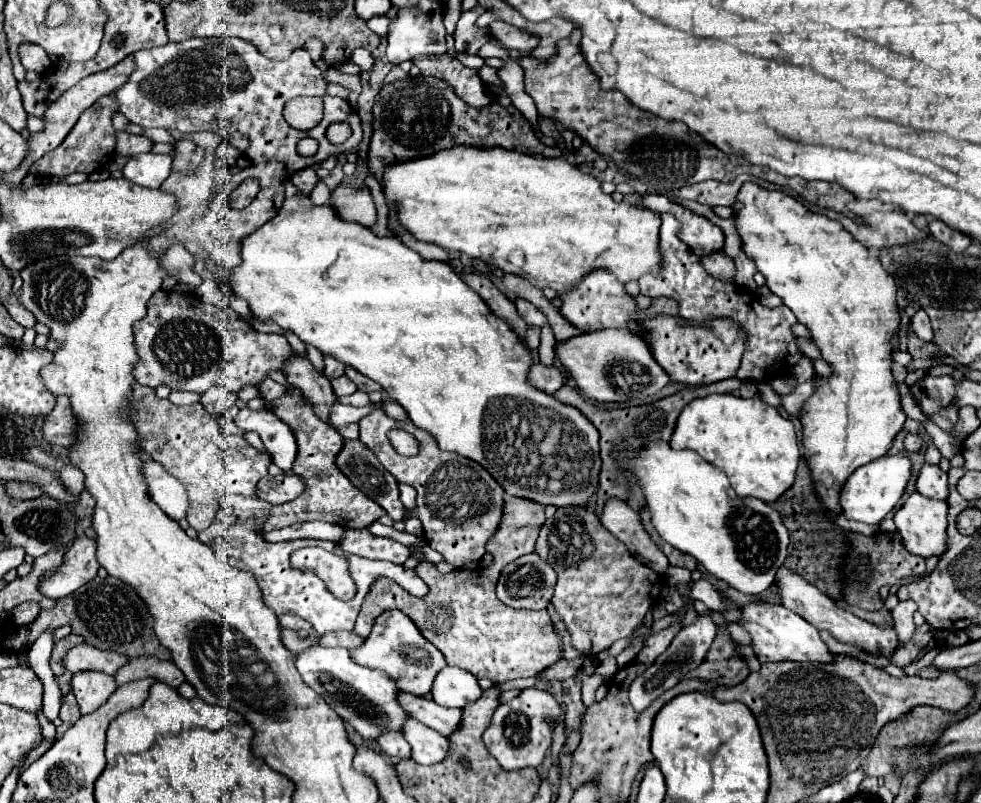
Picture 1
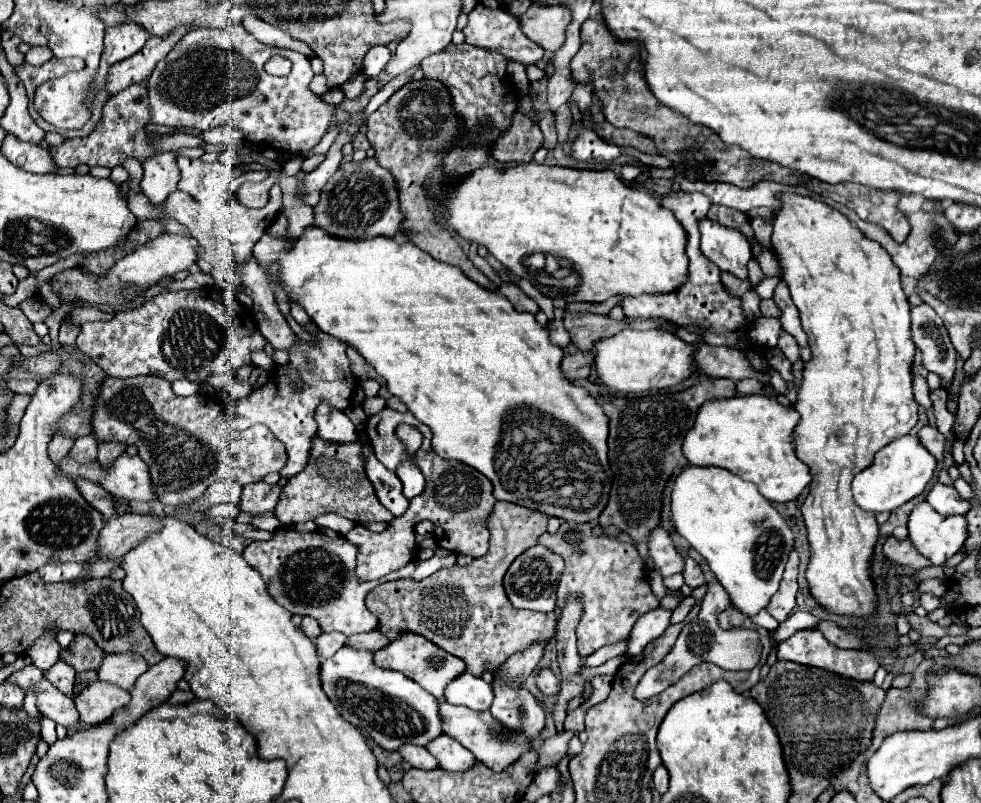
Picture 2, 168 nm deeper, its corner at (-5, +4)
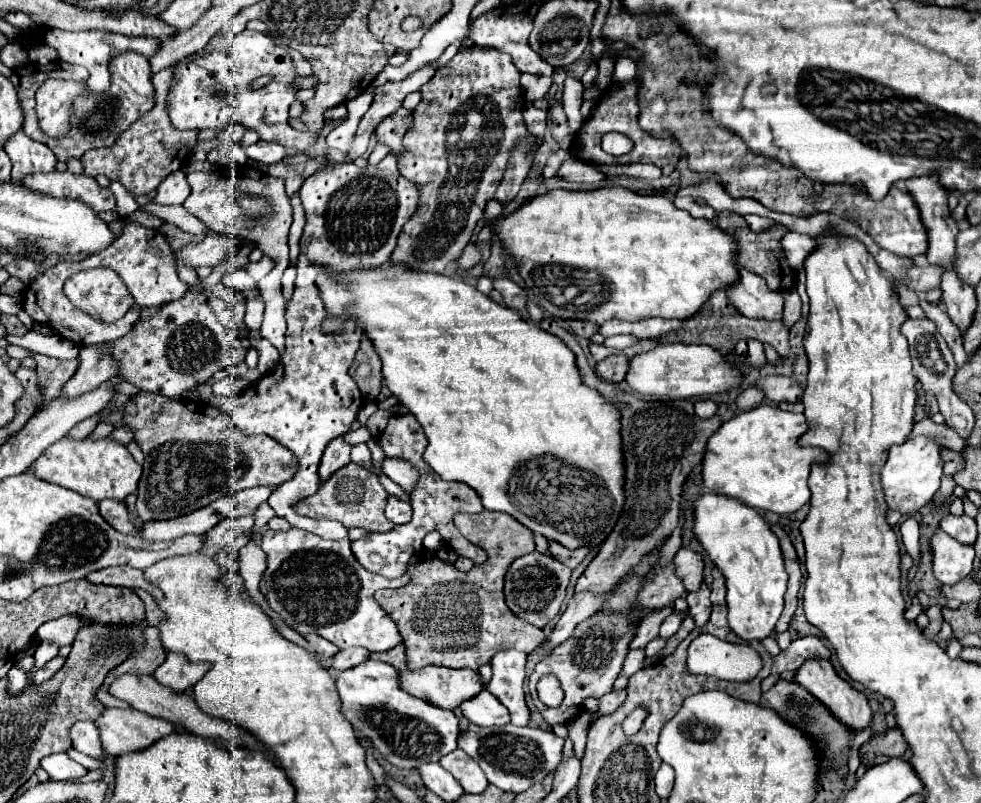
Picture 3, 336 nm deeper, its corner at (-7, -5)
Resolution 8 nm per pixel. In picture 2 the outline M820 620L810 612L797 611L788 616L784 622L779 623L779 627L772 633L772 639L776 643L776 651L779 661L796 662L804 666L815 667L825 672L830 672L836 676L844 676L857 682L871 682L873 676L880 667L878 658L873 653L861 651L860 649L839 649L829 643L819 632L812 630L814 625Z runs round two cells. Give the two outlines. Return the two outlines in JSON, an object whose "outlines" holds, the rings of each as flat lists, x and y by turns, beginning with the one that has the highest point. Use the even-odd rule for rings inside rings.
{"outlines":[[[797,611,794,614,790,613,788,618,784,620,784,622,779,623,777,630,772,633,772,639,778,646,780,642,788,640,793,634,797,633,797,631,810,629,818,624,818,622,820,622,820,620,810,612]],[[803,629,793,634,791,638,780,642,776,647,779,661,796,662,804,666,815,667,836,676,844,676,857,682,871,682,880,667,878,658,873,653,860,649,839,649,829,643,819,630]]]}

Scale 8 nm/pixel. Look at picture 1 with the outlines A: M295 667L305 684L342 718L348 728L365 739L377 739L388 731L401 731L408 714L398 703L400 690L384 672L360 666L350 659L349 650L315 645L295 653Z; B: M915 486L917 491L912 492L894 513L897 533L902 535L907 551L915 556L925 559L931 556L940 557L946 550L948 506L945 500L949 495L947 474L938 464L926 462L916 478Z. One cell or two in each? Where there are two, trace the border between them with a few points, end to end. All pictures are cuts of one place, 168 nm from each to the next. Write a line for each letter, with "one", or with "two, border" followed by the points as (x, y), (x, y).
A: one
B: two, border (916, 491), (931, 498), (938, 498), (944, 501)

